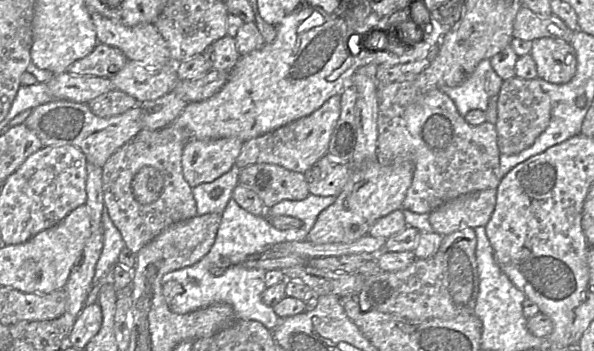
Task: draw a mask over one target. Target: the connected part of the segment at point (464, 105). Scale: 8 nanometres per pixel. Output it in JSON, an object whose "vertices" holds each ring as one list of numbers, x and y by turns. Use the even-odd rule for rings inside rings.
{"vertices":[[485,59,460,85,445,86,441,91,451,98,459,114,464,117,474,109,485,112,490,98,498,96,502,83,502,79,492,68,490,59]]}

